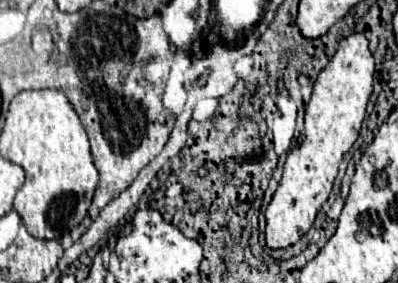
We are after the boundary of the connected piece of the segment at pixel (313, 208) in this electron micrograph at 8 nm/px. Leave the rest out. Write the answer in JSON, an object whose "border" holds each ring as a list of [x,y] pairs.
{"border":[[[350,34],[340,42],[336,54],[330,58],[314,82],[314,92],[304,116],[304,136],[300,144],[290,150],[280,186],[266,210],[268,248],[288,248],[312,228],[316,214],[332,192],[342,156],[358,138],[372,94],[372,84],[374,56],[368,48],[368,40],[364,34]]]}

